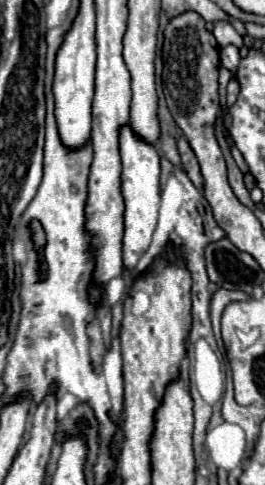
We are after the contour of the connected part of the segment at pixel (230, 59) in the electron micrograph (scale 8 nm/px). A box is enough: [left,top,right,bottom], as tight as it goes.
[220,45,241,75]

